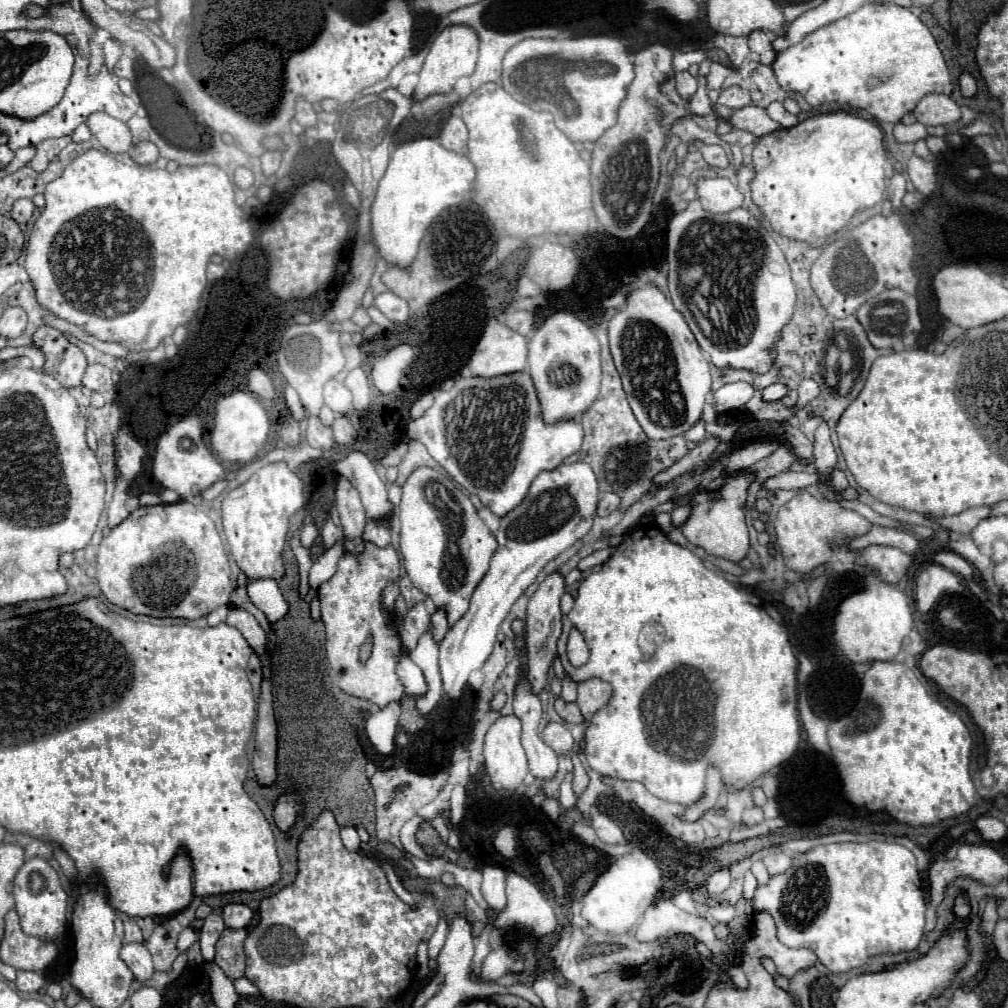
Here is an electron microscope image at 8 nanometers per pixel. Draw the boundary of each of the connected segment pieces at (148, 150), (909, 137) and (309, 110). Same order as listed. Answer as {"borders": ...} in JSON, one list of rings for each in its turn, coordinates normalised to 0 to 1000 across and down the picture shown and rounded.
{"borders":[[[[138,141],[128,149],[128,153],[136,163],[152,163],[158,157],[158,149],[152,141]]],[[[912,121],[904,123],[904,125],[898,125],[898,123],[890,123],[886,127],[886,133],[888,133],[888,139],[890,141],[910,141],[912,137],[920,137],[920,127]]],[[[297,99],[295,101],[295,115],[293,115],[293,119],[297,123],[301,123],[301,127],[311,125],[313,123],[313,105],[303,101],[303,99]]]]}

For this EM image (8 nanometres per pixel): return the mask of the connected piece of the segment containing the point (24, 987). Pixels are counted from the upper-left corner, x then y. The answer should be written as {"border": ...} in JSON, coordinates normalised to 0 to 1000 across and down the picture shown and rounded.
{"border":[[[19,962],[15,976],[17,976],[17,980],[19,980],[21,984],[37,984],[37,982],[43,980],[45,972],[43,972],[43,968],[41,968],[39,964],[25,964],[25,962]]]}

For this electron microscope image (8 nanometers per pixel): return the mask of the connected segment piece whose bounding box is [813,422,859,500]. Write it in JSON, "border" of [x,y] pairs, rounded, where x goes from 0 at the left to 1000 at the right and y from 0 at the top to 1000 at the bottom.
{"border":[[[818,419],[813,421],[811,429],[809,429],[809,444],[807,444],[807,452],[809,452],[809,464],[811,464],[811,470],[814,472],[813,474],[813,486],[818,494],[822,496],[848,496],[852,490],[848,484],[840,484],[836,488],[830,488],[826,482],[824,482],[824,468],[828,466],[830,462],[830,450],[828,450],[828,444],[824,440],[824,435],[822,435],[822,423]]]}

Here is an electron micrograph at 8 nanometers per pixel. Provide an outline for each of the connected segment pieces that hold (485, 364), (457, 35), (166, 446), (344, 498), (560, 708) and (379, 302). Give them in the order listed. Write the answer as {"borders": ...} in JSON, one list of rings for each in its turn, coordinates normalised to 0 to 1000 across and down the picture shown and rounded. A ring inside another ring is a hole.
{"borders":[[[[487,315],[465,357],[465,365],[469,373],[477,375],[519,369],[523,365],[521,333],[505,327],[493,315]]],[[[445,26],[441,28],[428,46],[428,52],[422,58],[422,63],[416,73],[416,83],[410,91],[412,101],[420,101],[424,95],[430,93],[445,93],[455,77],[469,73],[473,63],[473,50],[475,50],[475,36],[465,26]]],[[[201,411],[186,413],[158,433],[154,448],[152,448],[152,456],[150,456],[150,470],[160,482],[174,486],[182,494],[195,492],[199,486],[203,486],[211,478],[223,474],[223,466],[221,466],[219,458],[213,454],[213,450],[201,438]],[[182,435],[188,435],[191,438],[191,442],[188,446],[184,446],[180,442]]],[[[336,474],[334,478],[332,502],[338,512],[342,546],[348,550],[358,550],[362,546],[362,536],[358,532],[364,520],[364,508],[362,508],[362,502],[358,500],[354,486],[342,474]]],[[[553,692],[551,702],[553,702],[553,708],[555,708],[555,710],[557,710],[561,716],[568,716],[568,718],[578,716],[578,710],[576,710],[576,706],[574,706],[572,698],[563,698],[561,694]]],[[[378,290],[372,294],[370,304],[376,306],[386,317],[402,321],[408,315],[408,308],[404,304],[402,298],[398,298],[396,294],[392,294],[390,290]]]]}

